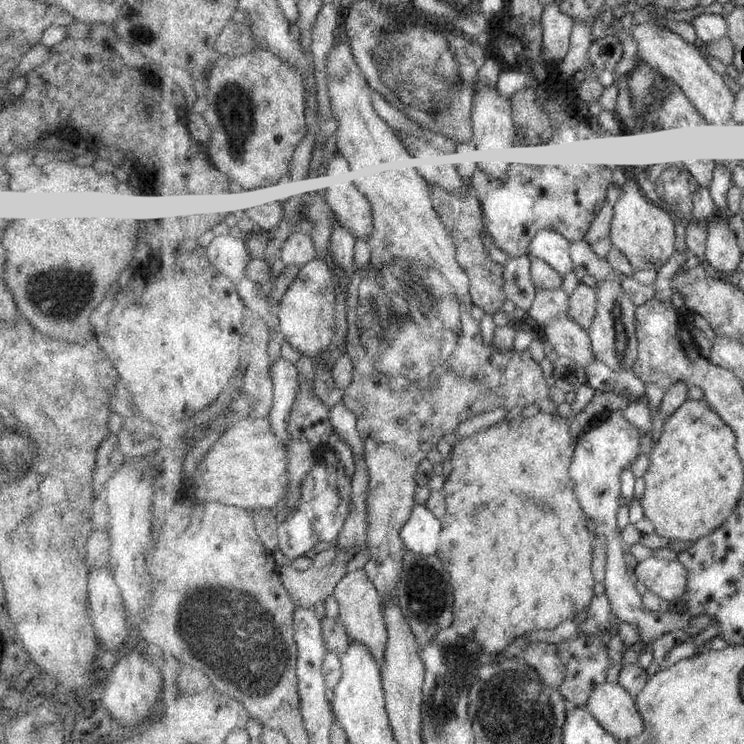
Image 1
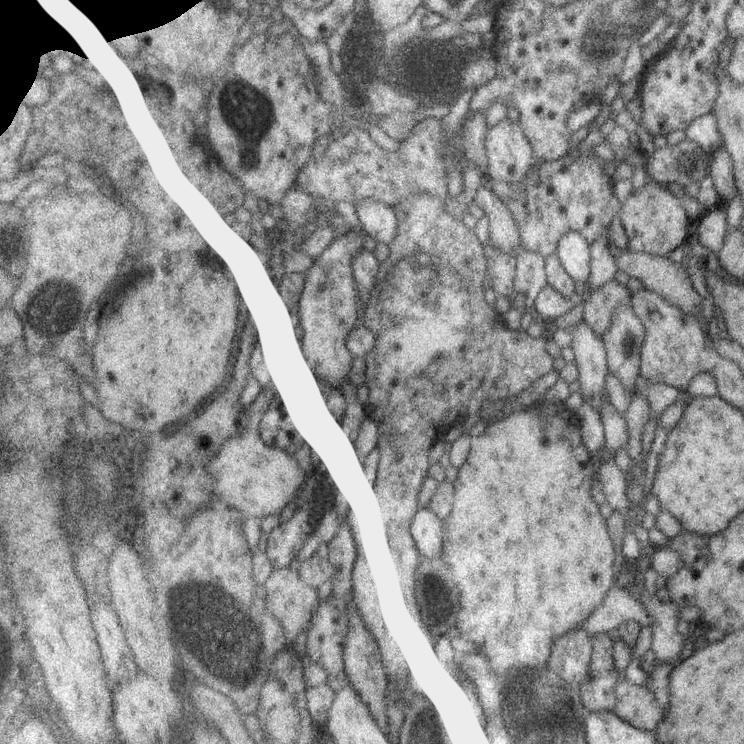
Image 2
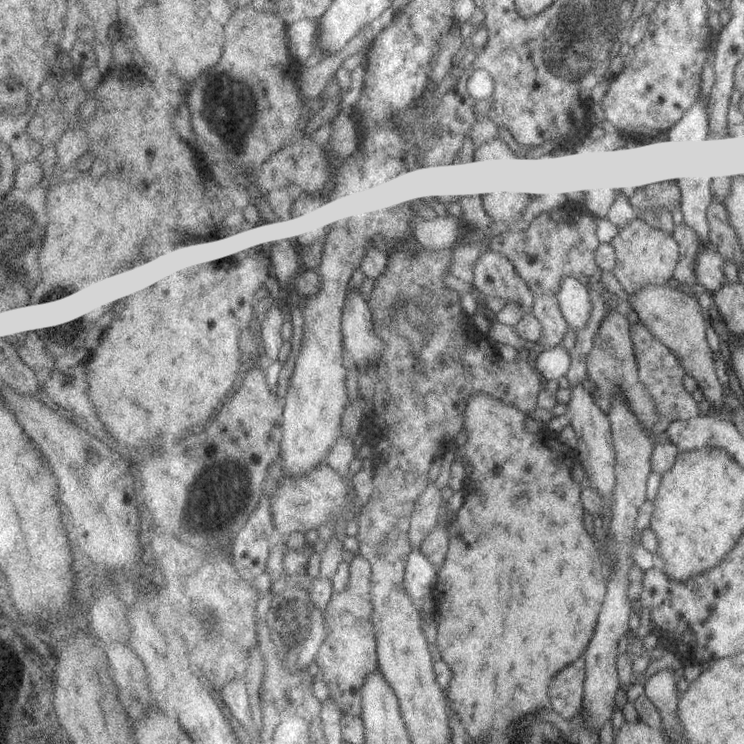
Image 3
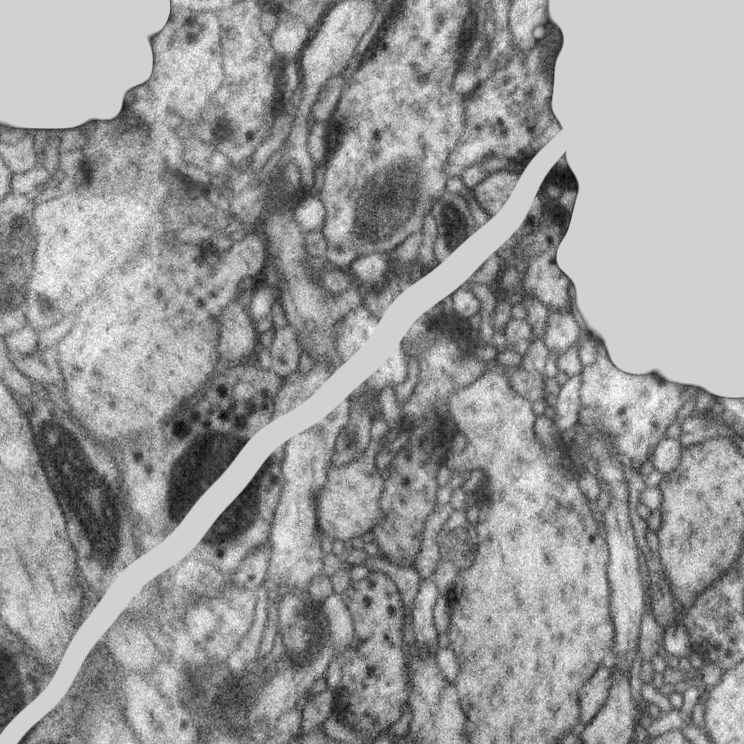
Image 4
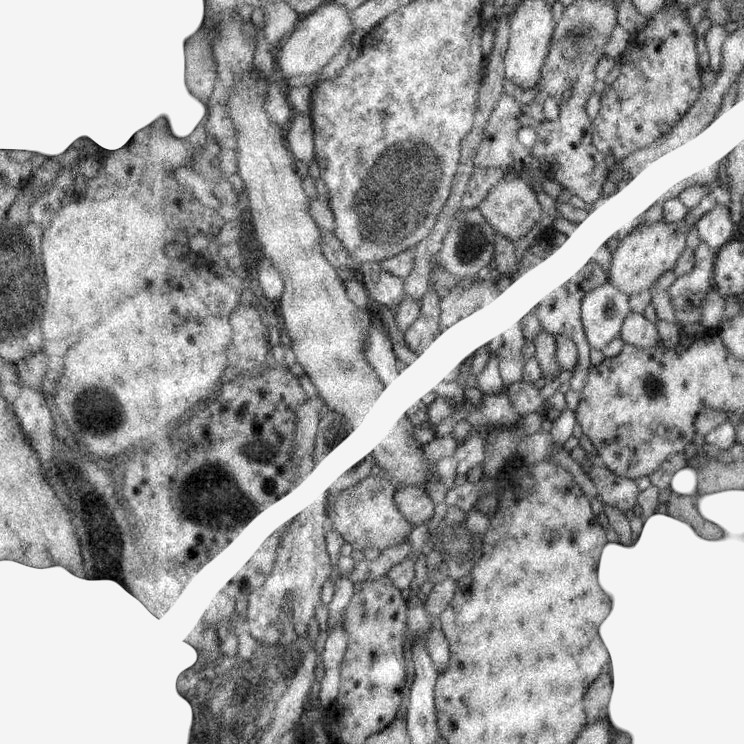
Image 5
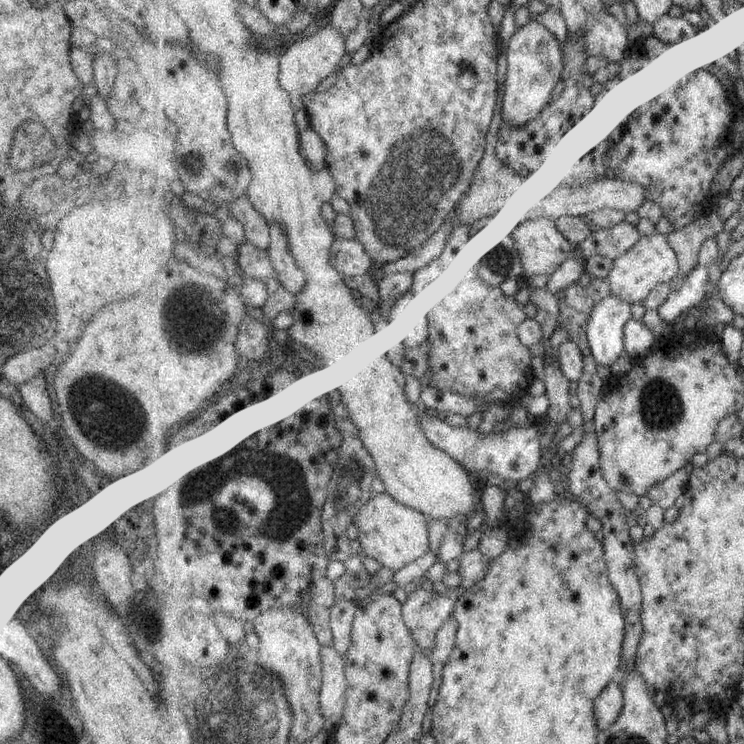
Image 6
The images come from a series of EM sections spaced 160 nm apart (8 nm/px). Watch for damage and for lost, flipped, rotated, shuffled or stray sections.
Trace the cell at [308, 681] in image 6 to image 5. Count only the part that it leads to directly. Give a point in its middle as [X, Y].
[304, 563]

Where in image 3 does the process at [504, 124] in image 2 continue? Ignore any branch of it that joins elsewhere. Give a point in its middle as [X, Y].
[505, 198]

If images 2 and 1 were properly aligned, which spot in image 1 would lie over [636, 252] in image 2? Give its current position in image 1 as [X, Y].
[626, 268]

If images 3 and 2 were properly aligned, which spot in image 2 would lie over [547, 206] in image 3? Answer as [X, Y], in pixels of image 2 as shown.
[558, 180]

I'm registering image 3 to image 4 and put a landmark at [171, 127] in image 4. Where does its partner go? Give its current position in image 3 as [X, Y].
[175, 115]

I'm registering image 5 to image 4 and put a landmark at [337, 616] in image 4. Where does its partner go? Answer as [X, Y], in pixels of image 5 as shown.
[331, 612]

